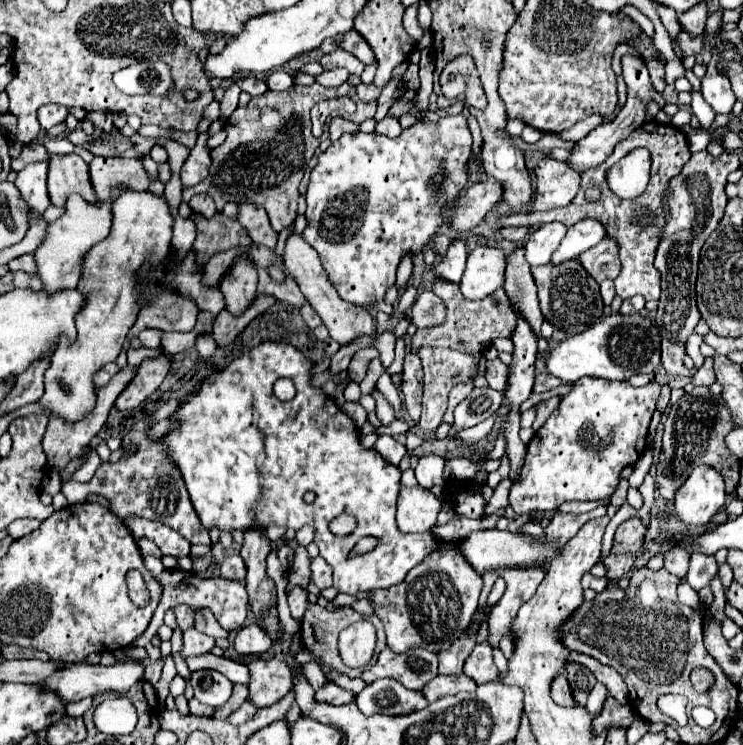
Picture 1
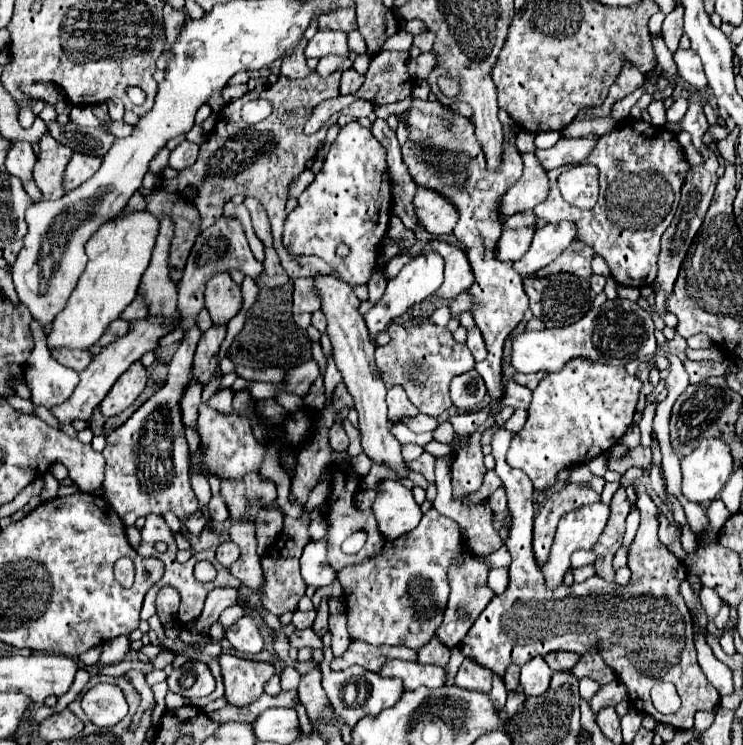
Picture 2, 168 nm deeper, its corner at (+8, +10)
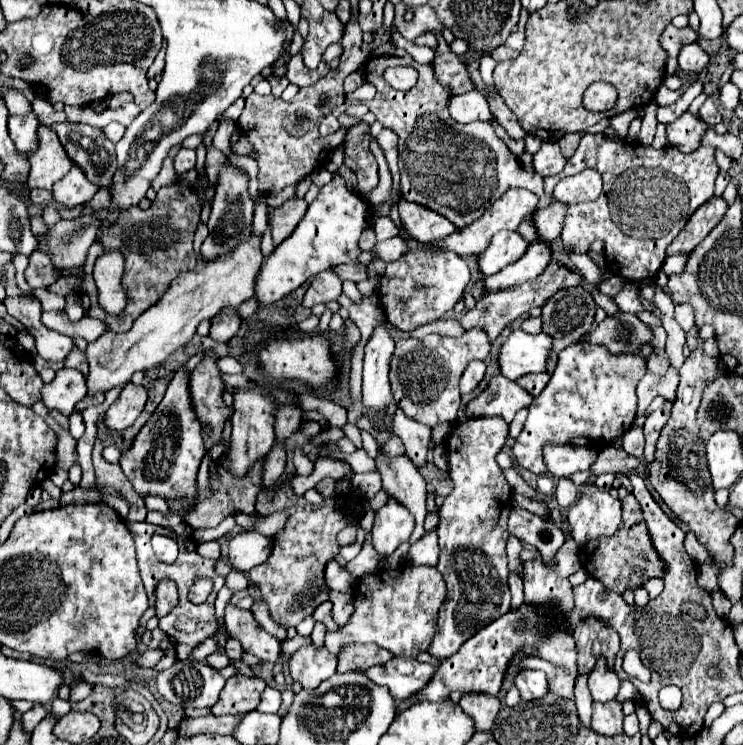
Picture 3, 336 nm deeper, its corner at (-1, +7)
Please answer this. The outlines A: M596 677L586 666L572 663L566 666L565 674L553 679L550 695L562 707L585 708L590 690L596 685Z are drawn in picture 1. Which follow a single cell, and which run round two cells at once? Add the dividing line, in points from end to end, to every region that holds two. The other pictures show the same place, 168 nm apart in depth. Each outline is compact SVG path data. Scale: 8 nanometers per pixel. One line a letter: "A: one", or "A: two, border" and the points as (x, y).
A: two, border (565, 674), (571, 689), (574, 706)

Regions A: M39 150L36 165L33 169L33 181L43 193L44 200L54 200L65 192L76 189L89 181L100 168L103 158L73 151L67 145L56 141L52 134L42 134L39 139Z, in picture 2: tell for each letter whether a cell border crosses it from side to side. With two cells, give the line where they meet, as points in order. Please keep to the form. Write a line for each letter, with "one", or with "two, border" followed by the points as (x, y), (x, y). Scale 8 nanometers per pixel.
A: two, border (74, 151), (64, 170), (65, 191)

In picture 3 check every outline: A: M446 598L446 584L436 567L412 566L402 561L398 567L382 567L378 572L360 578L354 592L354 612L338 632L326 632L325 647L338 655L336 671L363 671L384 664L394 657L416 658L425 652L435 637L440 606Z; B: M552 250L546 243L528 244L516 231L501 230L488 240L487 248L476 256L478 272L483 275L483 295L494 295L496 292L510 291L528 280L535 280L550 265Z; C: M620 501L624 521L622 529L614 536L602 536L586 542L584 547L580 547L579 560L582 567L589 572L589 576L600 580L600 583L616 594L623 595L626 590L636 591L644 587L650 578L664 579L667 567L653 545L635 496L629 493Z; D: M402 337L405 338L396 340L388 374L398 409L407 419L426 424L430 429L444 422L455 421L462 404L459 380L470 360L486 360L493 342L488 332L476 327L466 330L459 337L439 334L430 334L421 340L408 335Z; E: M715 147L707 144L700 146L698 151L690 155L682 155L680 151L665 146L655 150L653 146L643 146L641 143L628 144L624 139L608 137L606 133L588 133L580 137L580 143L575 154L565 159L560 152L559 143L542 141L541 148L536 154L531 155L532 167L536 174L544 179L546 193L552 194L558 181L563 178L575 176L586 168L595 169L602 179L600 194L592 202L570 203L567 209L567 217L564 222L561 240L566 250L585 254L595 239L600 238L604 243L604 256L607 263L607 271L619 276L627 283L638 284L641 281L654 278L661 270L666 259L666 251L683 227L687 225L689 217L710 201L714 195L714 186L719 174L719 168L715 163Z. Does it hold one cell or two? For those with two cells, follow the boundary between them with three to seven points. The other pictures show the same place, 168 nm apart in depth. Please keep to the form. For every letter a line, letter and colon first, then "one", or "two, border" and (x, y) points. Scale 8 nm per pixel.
A: two, border (338, 654), (338, 651), (344, 644), (350, 642), (373, 642), (387, 649), (394, 656)
B: two, border (530, 244), (517, 259), (508, 263), (494, 274), (484, 277)
C: one
D: one
E: two, border (567, 159), (560, 171), (544, 179)

